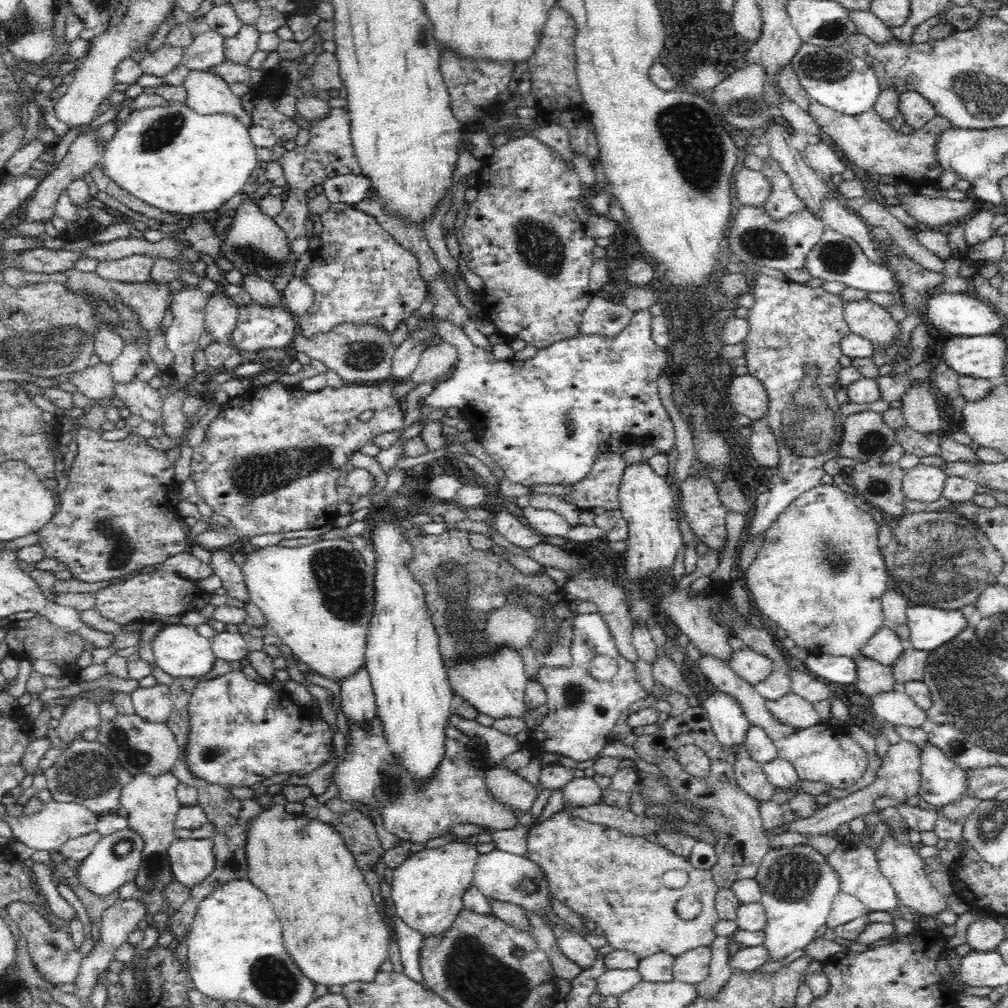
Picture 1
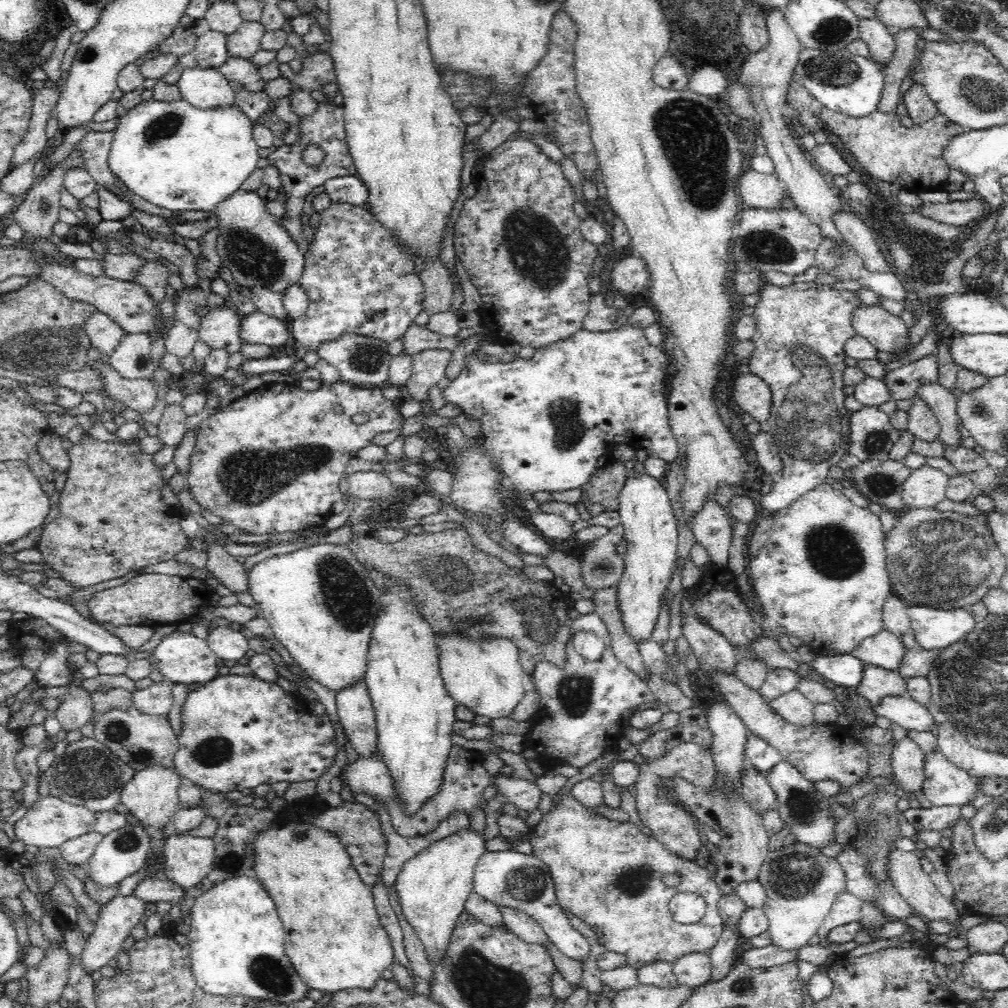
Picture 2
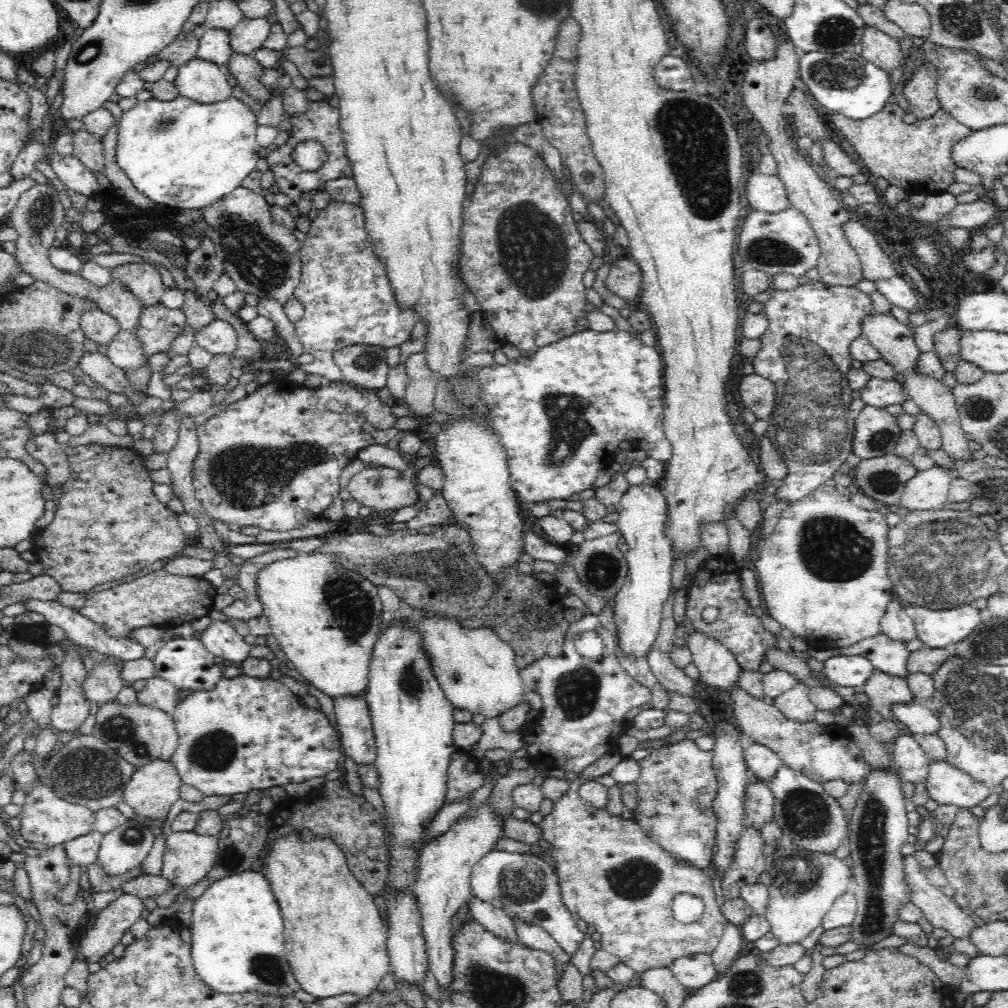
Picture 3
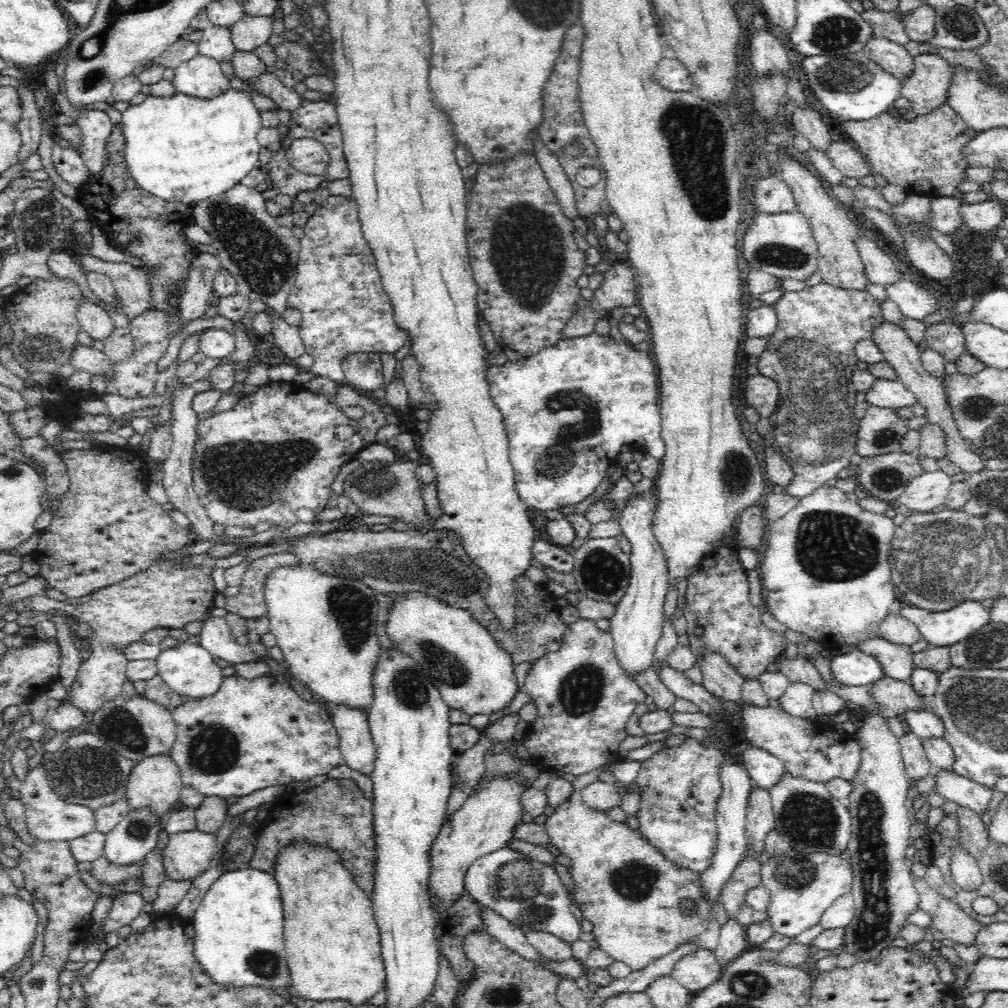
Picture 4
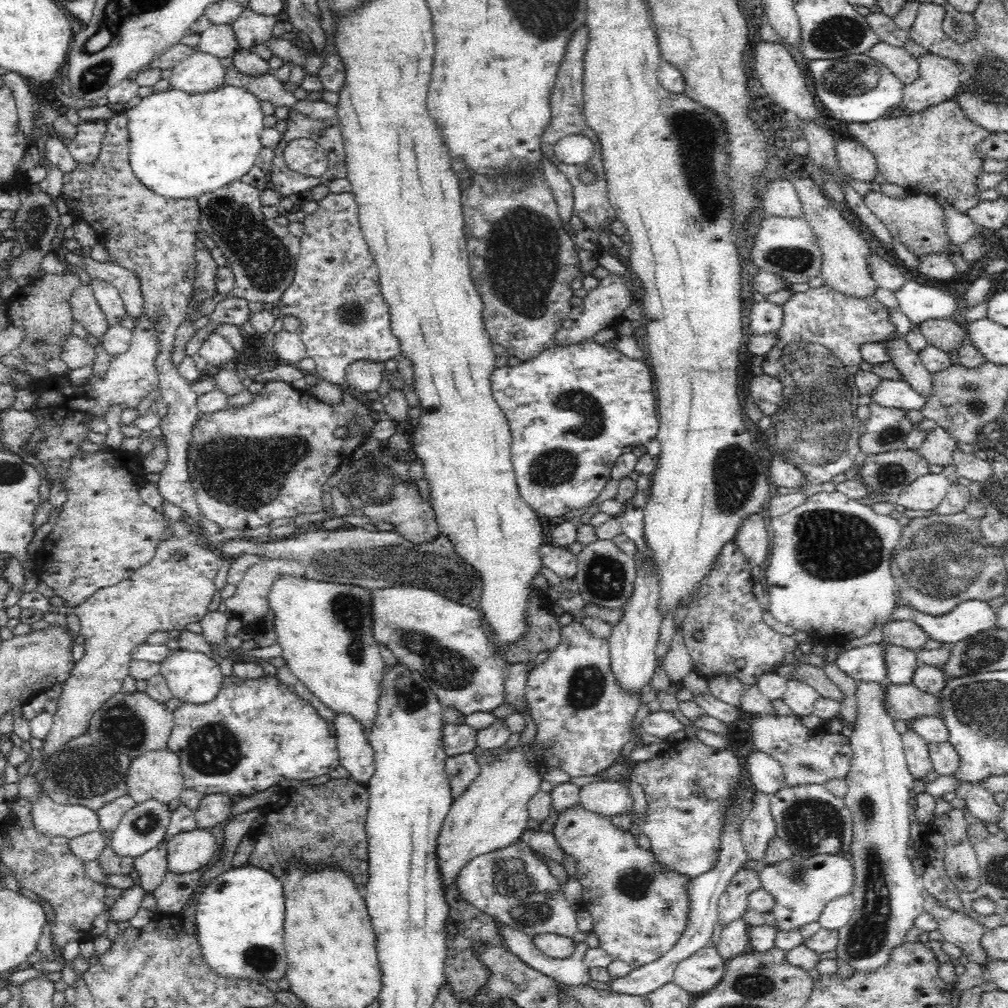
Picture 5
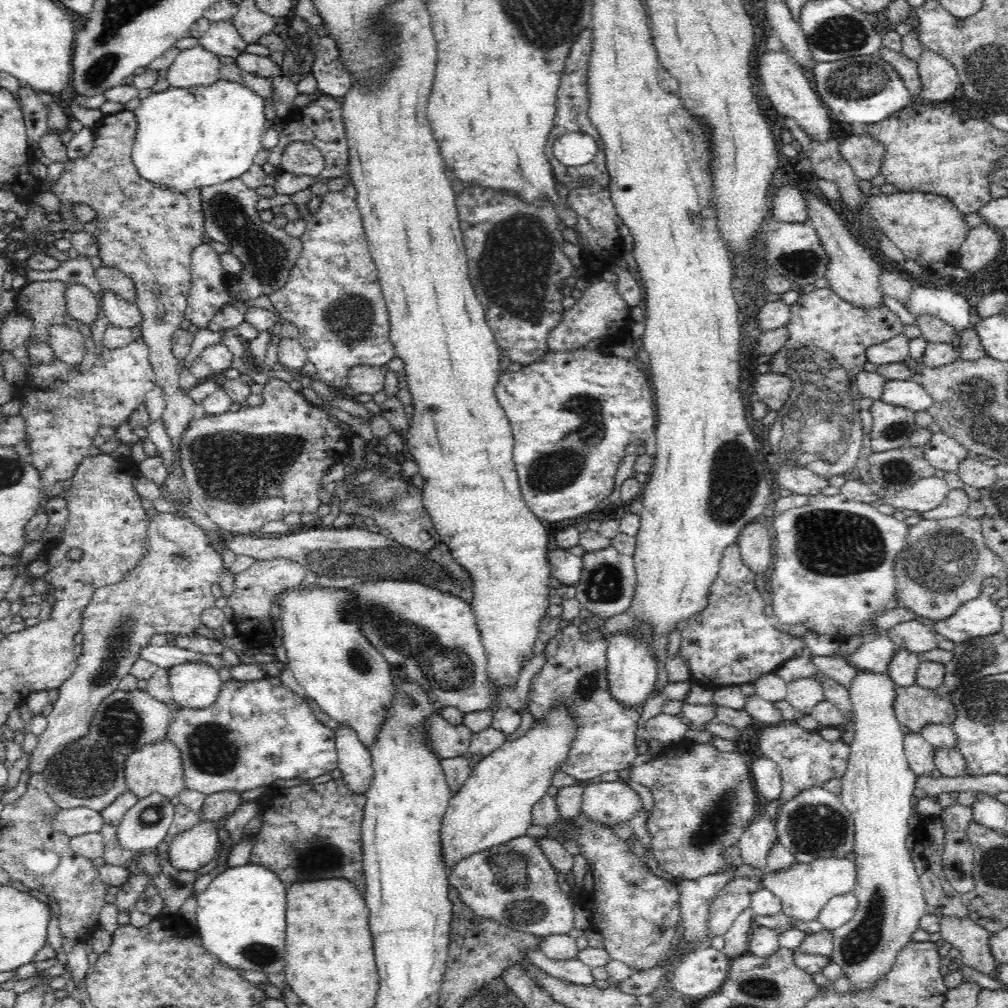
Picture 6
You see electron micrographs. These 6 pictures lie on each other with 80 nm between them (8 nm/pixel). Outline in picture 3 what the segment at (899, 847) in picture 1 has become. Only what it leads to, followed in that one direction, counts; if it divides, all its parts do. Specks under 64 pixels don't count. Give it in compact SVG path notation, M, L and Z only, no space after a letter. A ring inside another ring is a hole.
M914 855L903 856L903 866L905 869L905 879L909 884L909 898L923 912L925 925L927 927L940 927L948 931L954 938L969 938L970 933L977 927L979 921L976 918L966 914L962 907L954 901L953 898L947 897L942 891L930 883L927 874L920 871L924 868Z

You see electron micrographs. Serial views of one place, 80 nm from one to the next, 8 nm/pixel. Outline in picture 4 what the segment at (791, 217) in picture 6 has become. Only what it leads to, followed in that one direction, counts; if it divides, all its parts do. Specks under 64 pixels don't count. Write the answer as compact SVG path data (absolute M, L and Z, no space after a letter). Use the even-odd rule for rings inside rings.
M777 174L756 180L754 200L756 210L766 214L782 214L797 210L791 188Z

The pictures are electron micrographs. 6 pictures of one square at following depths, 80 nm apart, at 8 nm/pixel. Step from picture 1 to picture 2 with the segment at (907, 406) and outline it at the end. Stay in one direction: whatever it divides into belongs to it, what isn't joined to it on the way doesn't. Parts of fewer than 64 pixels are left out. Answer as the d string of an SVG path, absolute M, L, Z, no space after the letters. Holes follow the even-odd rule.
M912 395L911 400L912 405L907 411L907 430L926 442L932 442L940 432L938 417L934 415L934 411L930 410L930 407L915 396Z

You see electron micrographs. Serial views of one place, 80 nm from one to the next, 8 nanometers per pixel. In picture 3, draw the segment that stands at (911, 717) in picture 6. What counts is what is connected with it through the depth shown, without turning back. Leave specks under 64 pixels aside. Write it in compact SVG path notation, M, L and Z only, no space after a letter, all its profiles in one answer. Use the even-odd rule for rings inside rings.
M878 669L873 670L863 689L870 706L886 720L893 719L894 706L916 701L905 678Z

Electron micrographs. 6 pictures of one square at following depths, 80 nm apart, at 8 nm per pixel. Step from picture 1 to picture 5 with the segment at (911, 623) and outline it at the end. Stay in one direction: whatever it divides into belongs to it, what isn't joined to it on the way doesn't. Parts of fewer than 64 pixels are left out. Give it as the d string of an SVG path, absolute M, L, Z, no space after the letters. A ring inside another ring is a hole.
M966 600L966 602L958 604L950 614L946 616L930 616L923 612L916 611L912 607L906 605L897 604L892 610L892 614L889 617L890 622L894 620L906 620L920 626L920 629L936 642L943 642L944 645L950 647L957 642L975 636L980 632L989 631L990 628L997 626L997 609L988 605L987 601L981 600Z

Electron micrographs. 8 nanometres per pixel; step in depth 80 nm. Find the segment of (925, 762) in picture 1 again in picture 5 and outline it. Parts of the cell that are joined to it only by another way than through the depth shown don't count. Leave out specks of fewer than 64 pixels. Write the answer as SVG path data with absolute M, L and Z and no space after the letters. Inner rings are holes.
M966 782L958 785L953 791L958 798L965 800L965 806L984 824L990 822L1000 824L1003 807L996 804L995 794L980 785Z

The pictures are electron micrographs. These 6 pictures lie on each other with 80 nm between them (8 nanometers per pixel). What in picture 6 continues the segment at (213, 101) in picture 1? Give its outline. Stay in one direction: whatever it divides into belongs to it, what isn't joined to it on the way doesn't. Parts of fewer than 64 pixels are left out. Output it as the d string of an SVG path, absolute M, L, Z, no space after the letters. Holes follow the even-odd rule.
M201 45L196 48L188 48L174 58L174 63L168 68L167 82L169 87L174 88L196 88L200 85L210 85L220 79L220 60L218 55L208 52Z

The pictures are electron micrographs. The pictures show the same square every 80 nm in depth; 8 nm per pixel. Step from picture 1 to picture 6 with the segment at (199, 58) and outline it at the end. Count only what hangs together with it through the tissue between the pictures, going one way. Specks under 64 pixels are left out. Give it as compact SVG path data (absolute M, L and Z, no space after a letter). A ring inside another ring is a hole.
M232 21L211 23L208 31L199 39L199 45L210 53L232 58L246 52L247 48L246 41L240 37Z

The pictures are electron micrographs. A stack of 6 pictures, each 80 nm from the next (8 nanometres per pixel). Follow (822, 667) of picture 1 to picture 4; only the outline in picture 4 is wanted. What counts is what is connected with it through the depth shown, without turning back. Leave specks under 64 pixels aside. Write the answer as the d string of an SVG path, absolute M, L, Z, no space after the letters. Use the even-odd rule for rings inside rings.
M858 649L835 656L830 668L833 678L837 678L839 684L848 686L871 685L885 676L878 660Z

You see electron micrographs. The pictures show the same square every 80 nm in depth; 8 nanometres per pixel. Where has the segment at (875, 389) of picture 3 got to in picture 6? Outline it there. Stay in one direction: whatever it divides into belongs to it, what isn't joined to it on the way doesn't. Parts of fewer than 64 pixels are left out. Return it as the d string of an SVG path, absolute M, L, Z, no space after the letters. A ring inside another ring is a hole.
M887 380L879 399L914 412L924 412L933 403L933 398L916 380Z

